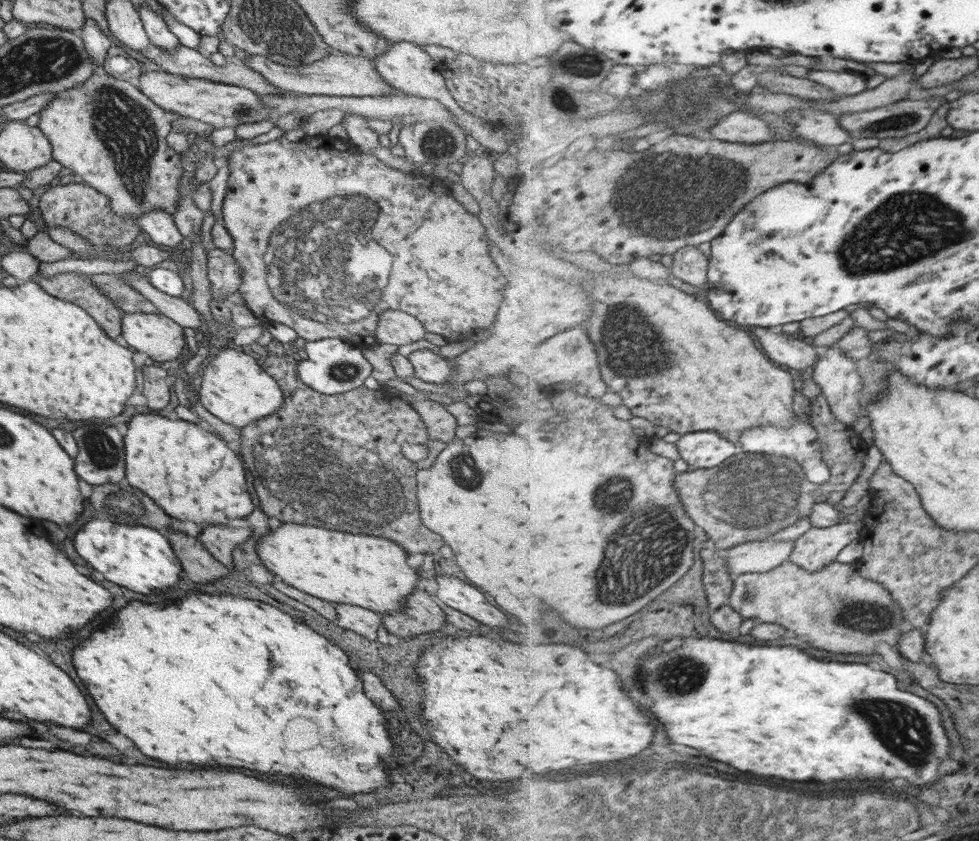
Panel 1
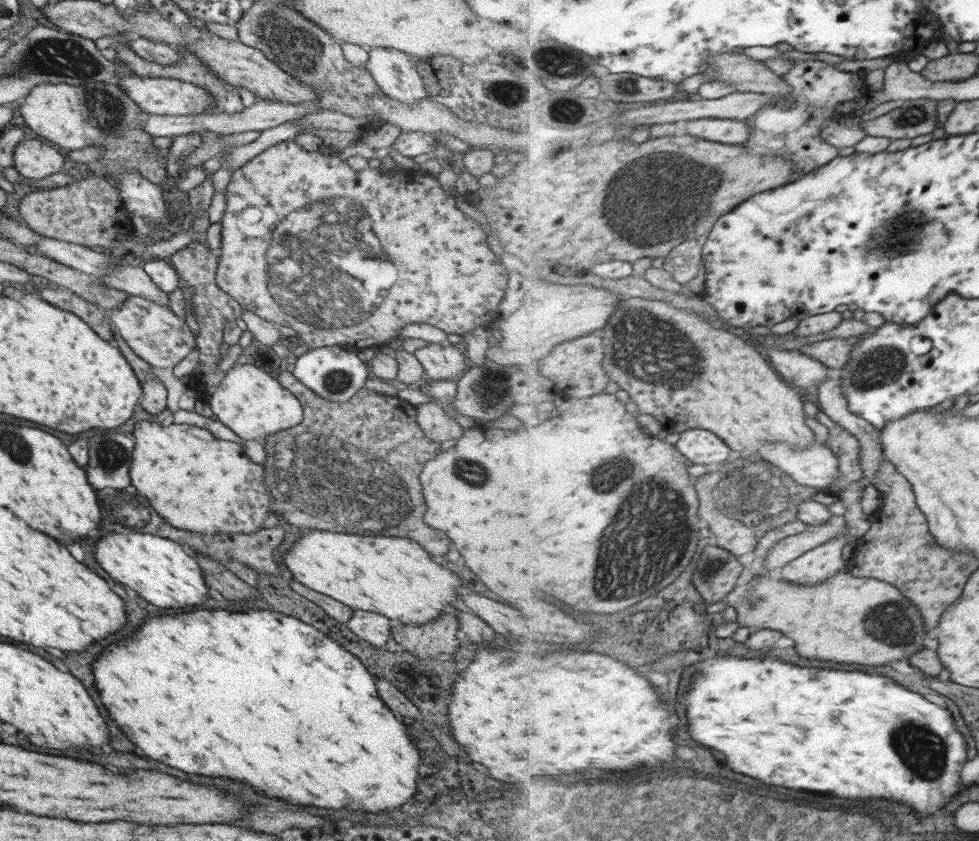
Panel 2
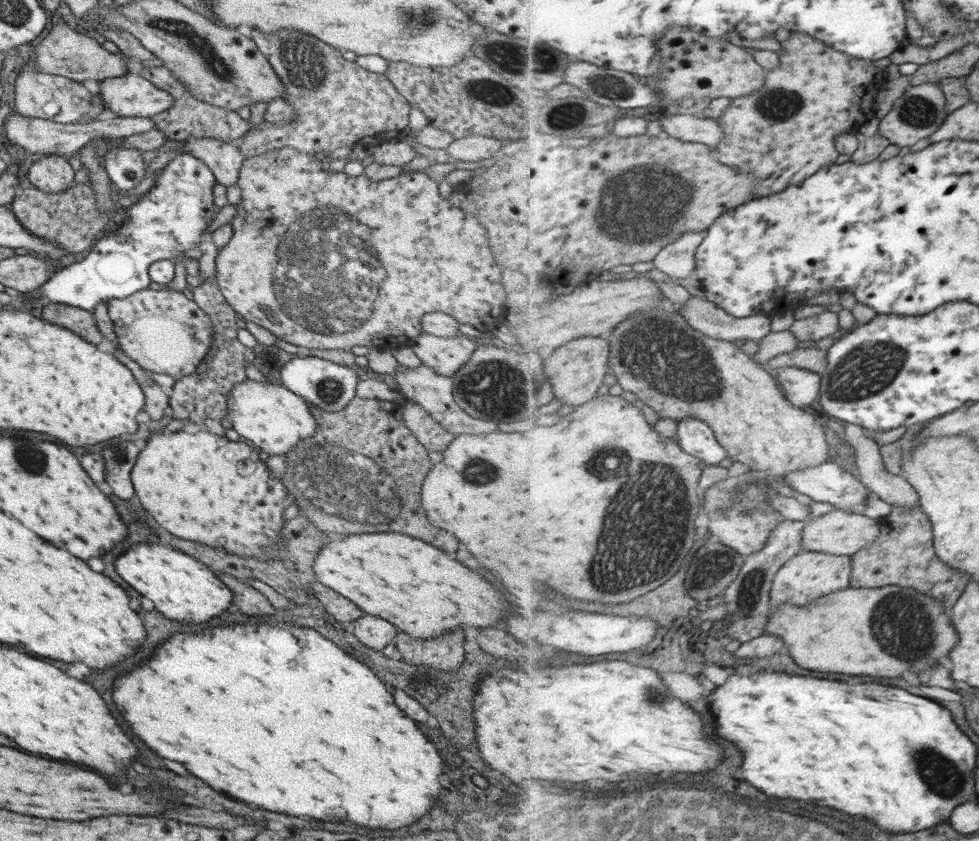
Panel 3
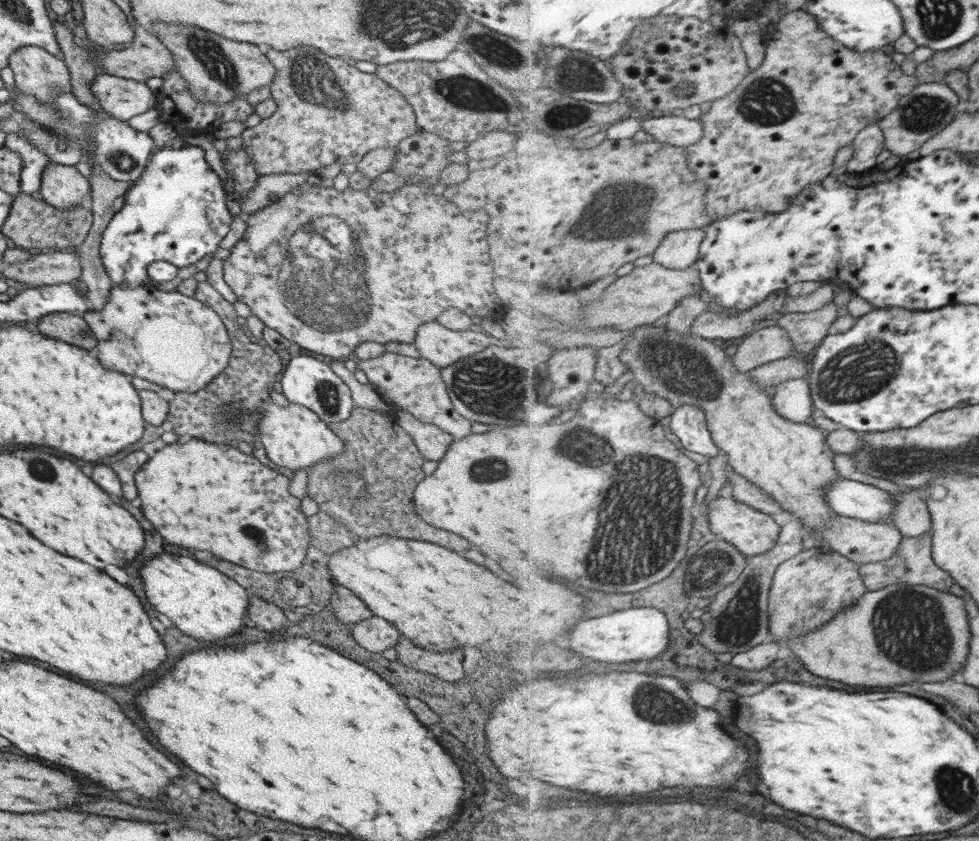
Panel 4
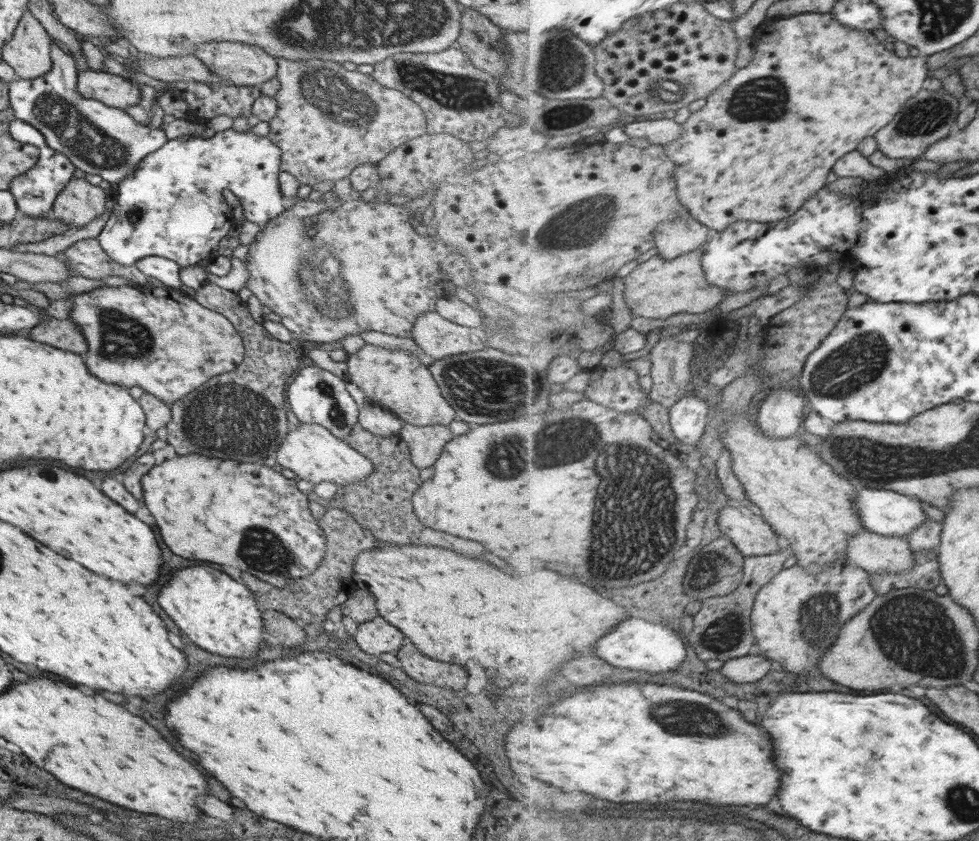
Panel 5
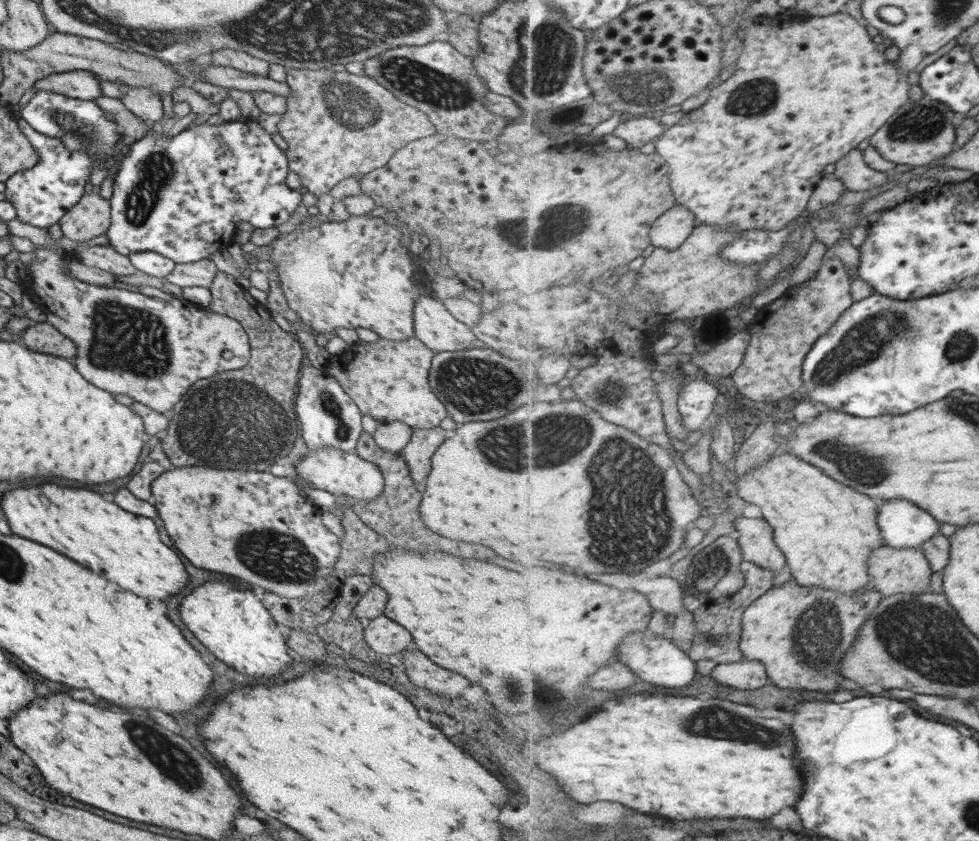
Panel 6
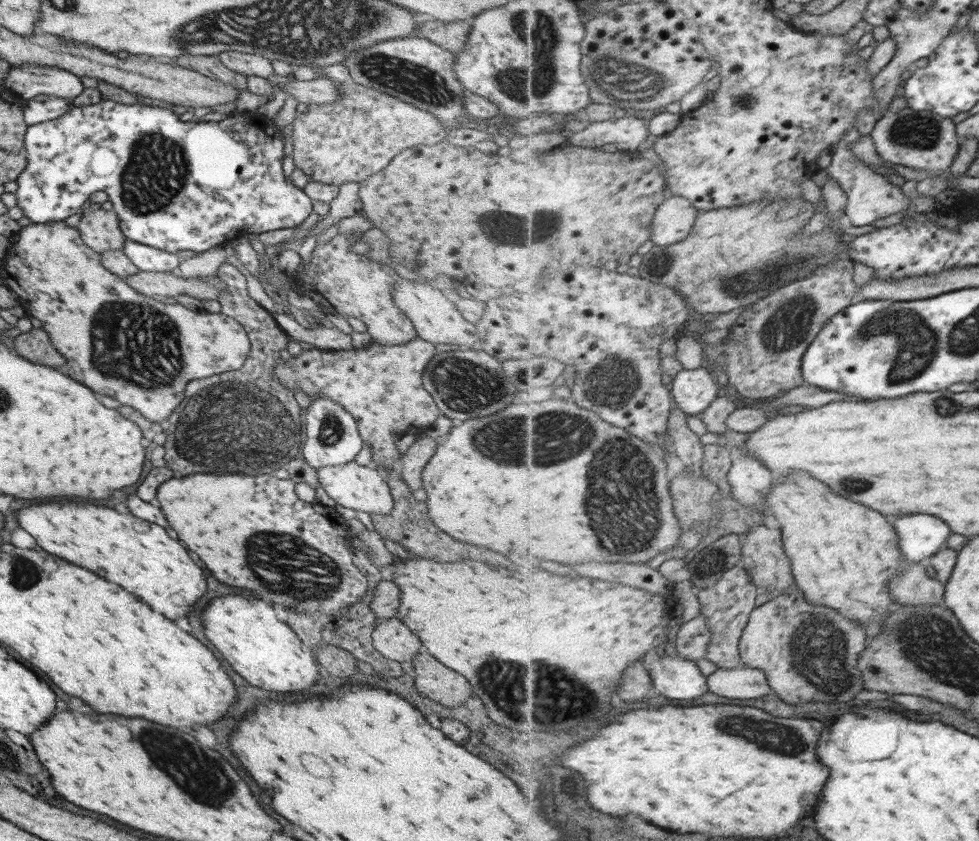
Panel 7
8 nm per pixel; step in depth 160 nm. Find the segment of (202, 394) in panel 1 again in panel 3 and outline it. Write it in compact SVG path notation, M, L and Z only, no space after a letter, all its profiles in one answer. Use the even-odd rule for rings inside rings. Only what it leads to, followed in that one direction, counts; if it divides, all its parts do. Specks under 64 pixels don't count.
M246 379L234 384L226 400L227 419L241 440L269 455L287 454L300 440L316 431L316 420L304 400L281 384L259 383Z

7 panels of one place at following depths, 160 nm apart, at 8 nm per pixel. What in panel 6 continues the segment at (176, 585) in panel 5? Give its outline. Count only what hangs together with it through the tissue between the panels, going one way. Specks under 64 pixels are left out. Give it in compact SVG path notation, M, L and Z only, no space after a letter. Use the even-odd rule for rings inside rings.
M205 582L191 594L183 596L179 616L193 636L223 664L247 676L279 678L289 670L293 659L287 653L286 636L261 601L244 588L235 590L223 582Z

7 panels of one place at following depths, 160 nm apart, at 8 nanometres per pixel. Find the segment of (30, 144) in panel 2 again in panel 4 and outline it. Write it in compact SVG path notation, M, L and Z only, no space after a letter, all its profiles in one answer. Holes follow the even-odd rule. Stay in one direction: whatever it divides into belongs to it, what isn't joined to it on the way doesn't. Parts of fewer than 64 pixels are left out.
M51 162L41 173L40 196L48 206L57 209L71 209L75 205L85 205L90 197L90 184L73 166Z

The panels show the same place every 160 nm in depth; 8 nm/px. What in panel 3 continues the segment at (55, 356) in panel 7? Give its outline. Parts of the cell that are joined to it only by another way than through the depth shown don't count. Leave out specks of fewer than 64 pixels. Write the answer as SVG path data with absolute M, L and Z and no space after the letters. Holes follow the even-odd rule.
M50 302L43 306L39 314L40 318L47 320L49 324L62 326L93 345L101 342L103 336L97 330L92 311Z

